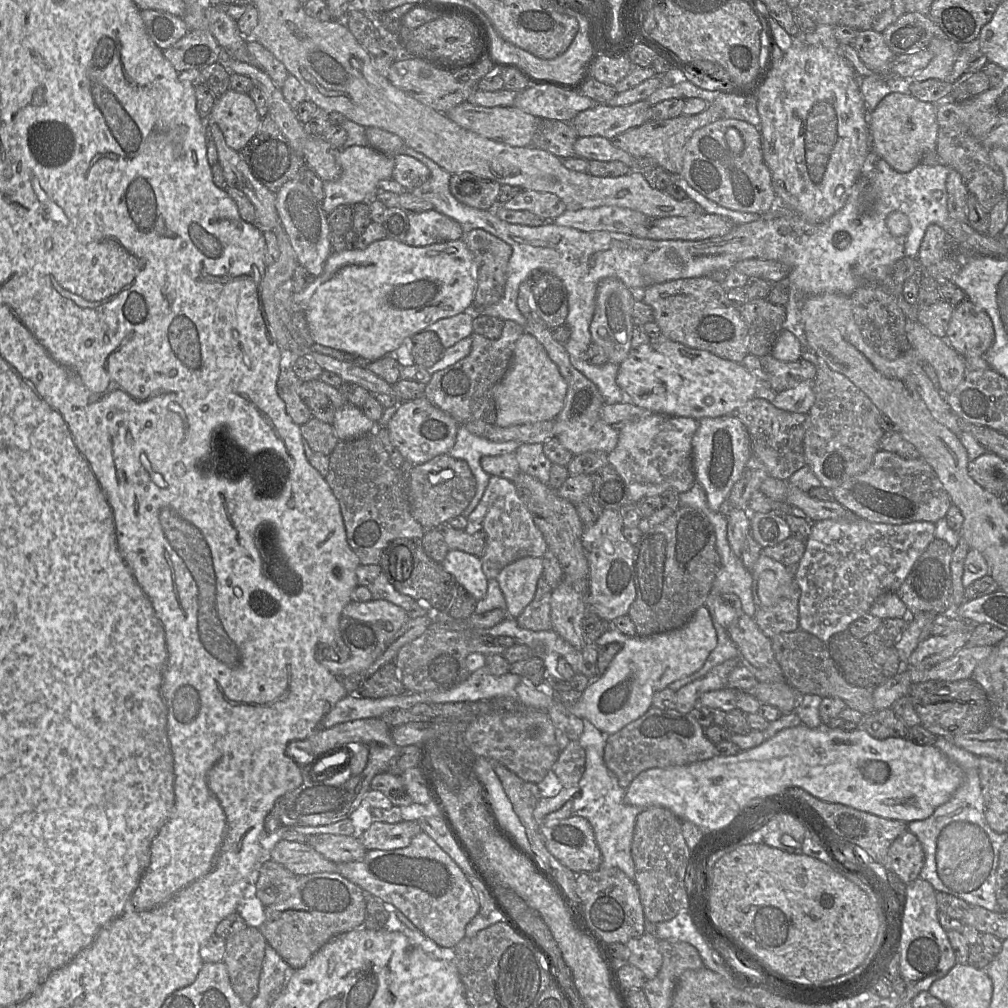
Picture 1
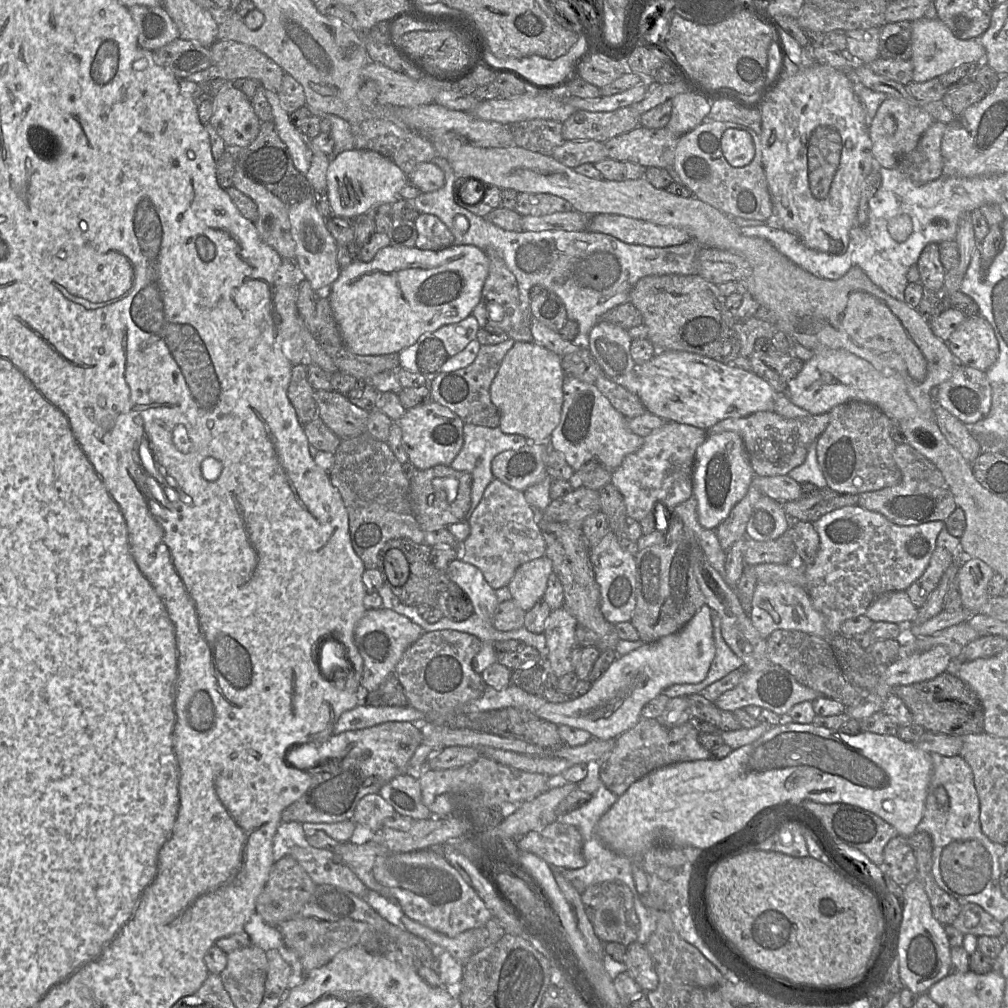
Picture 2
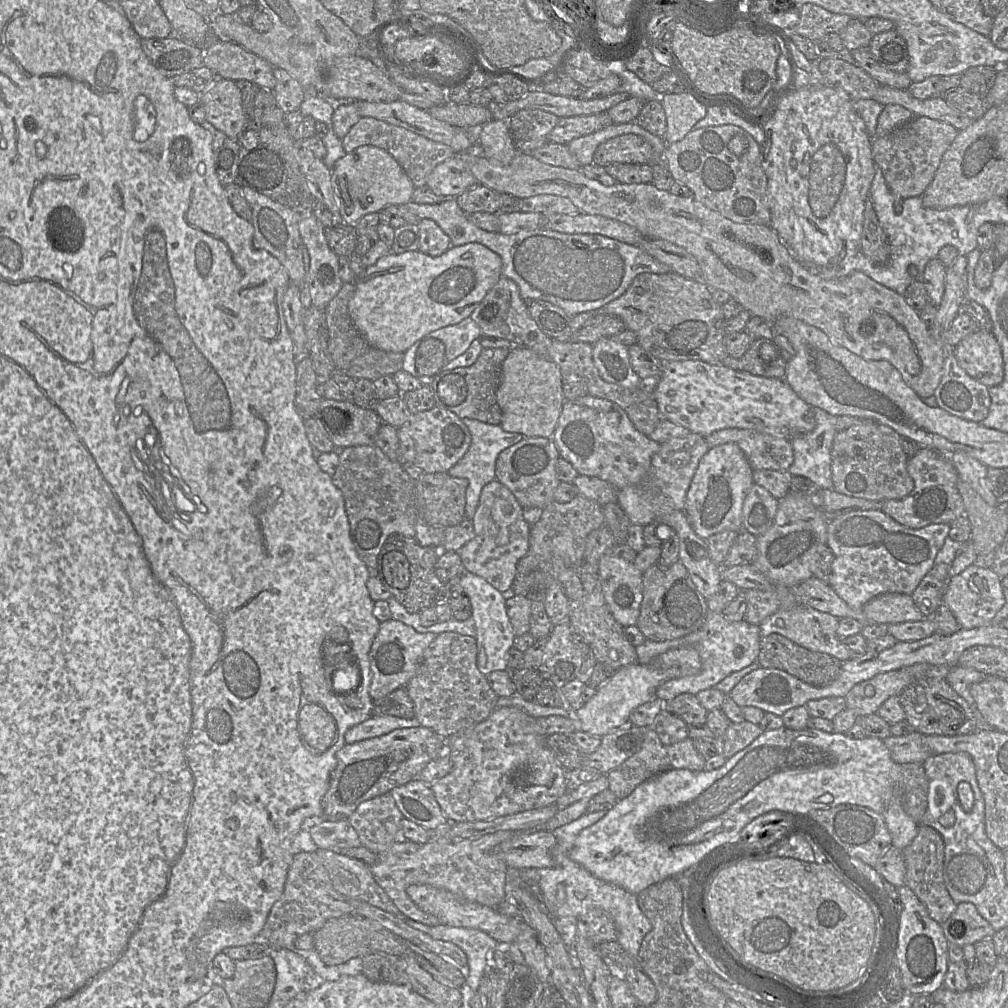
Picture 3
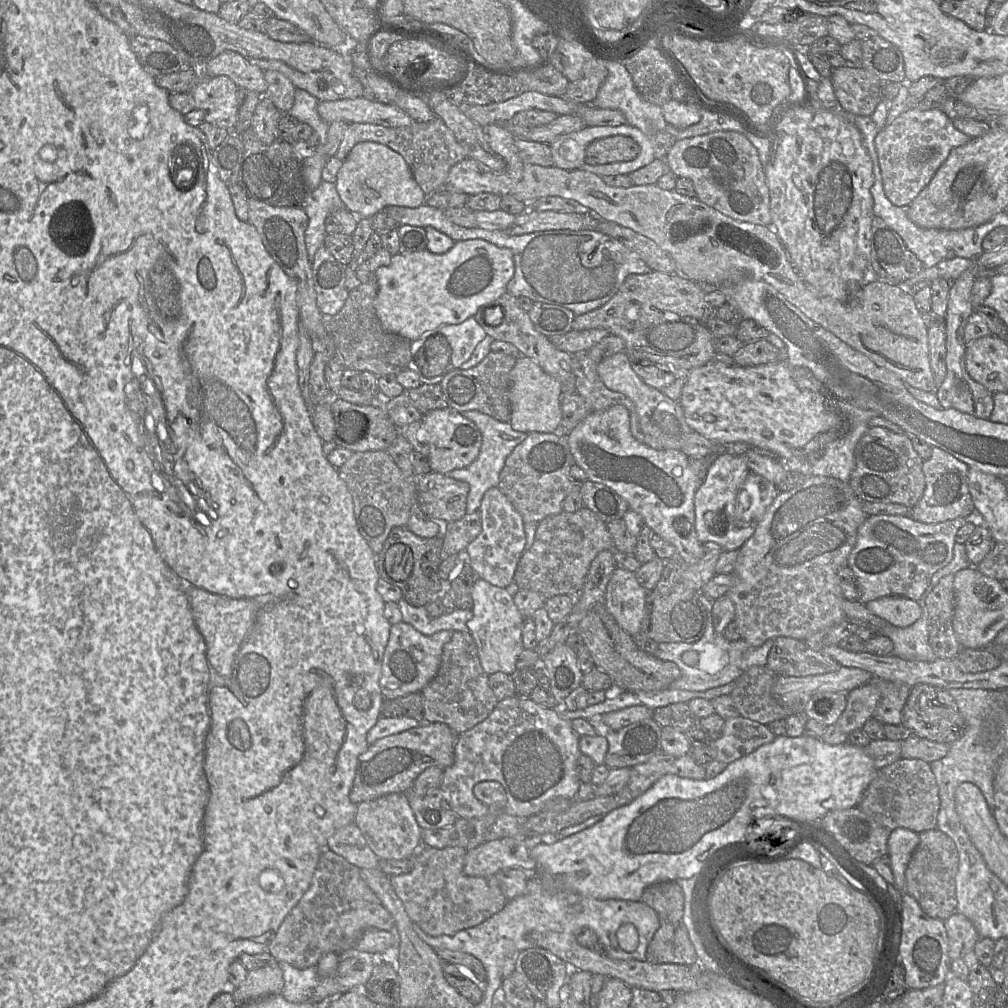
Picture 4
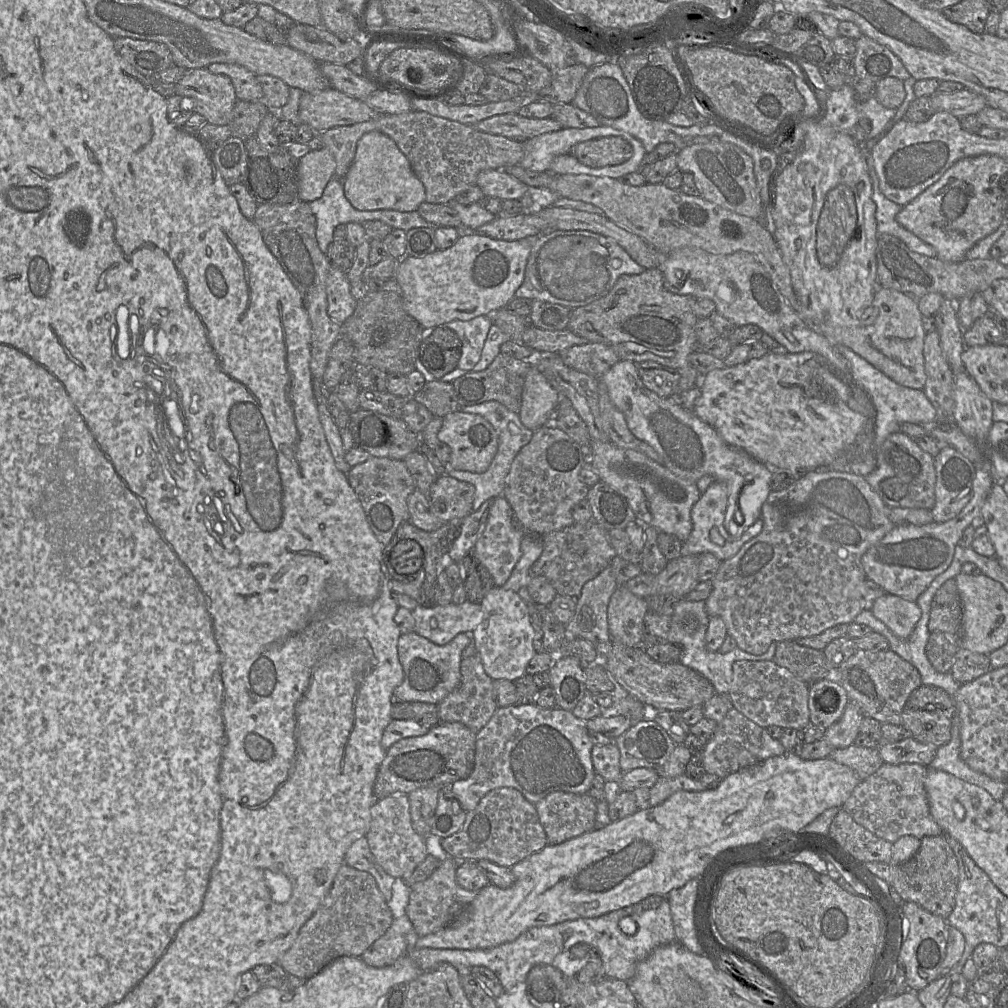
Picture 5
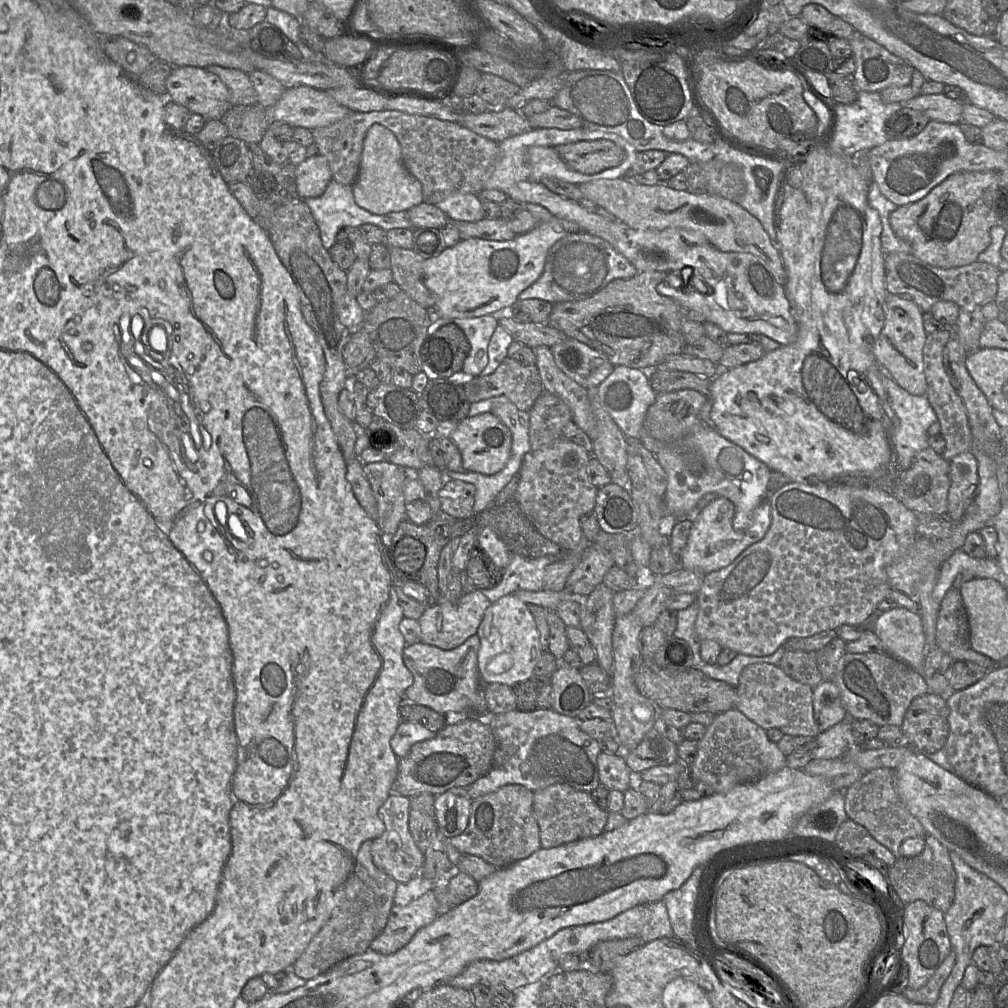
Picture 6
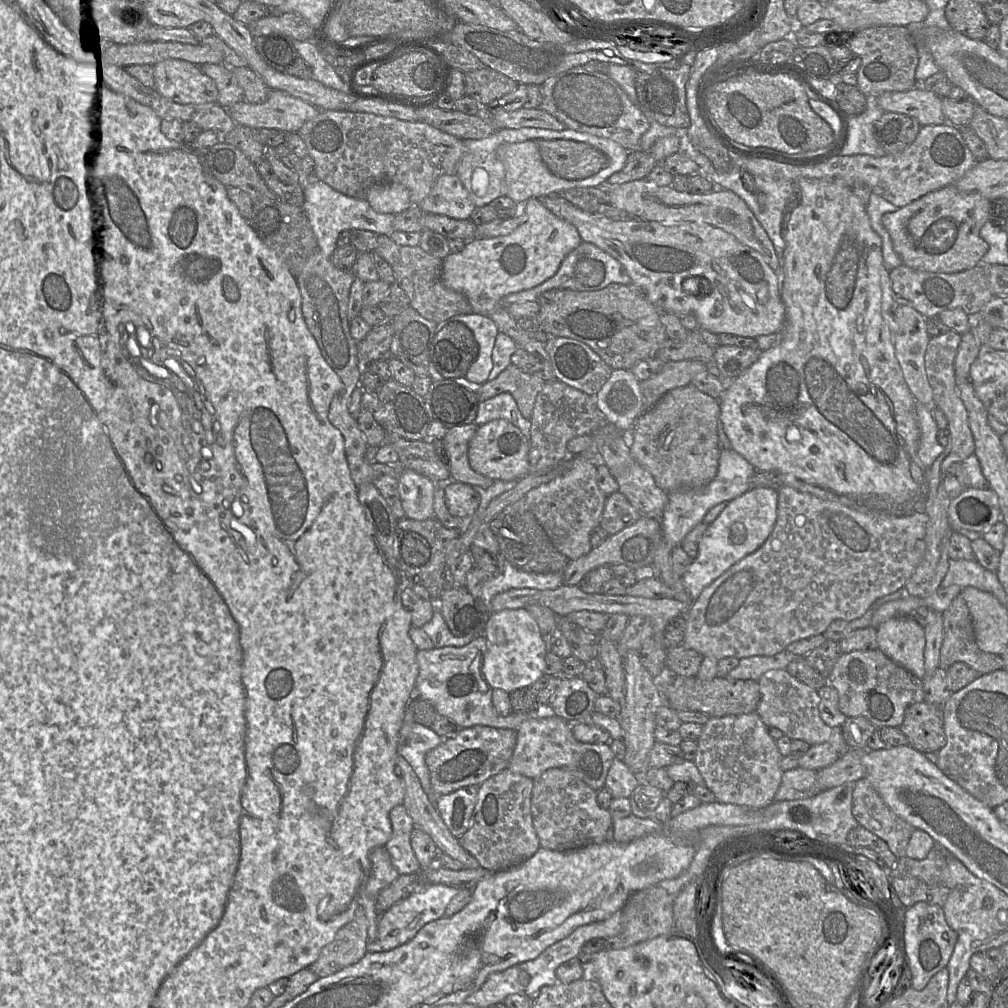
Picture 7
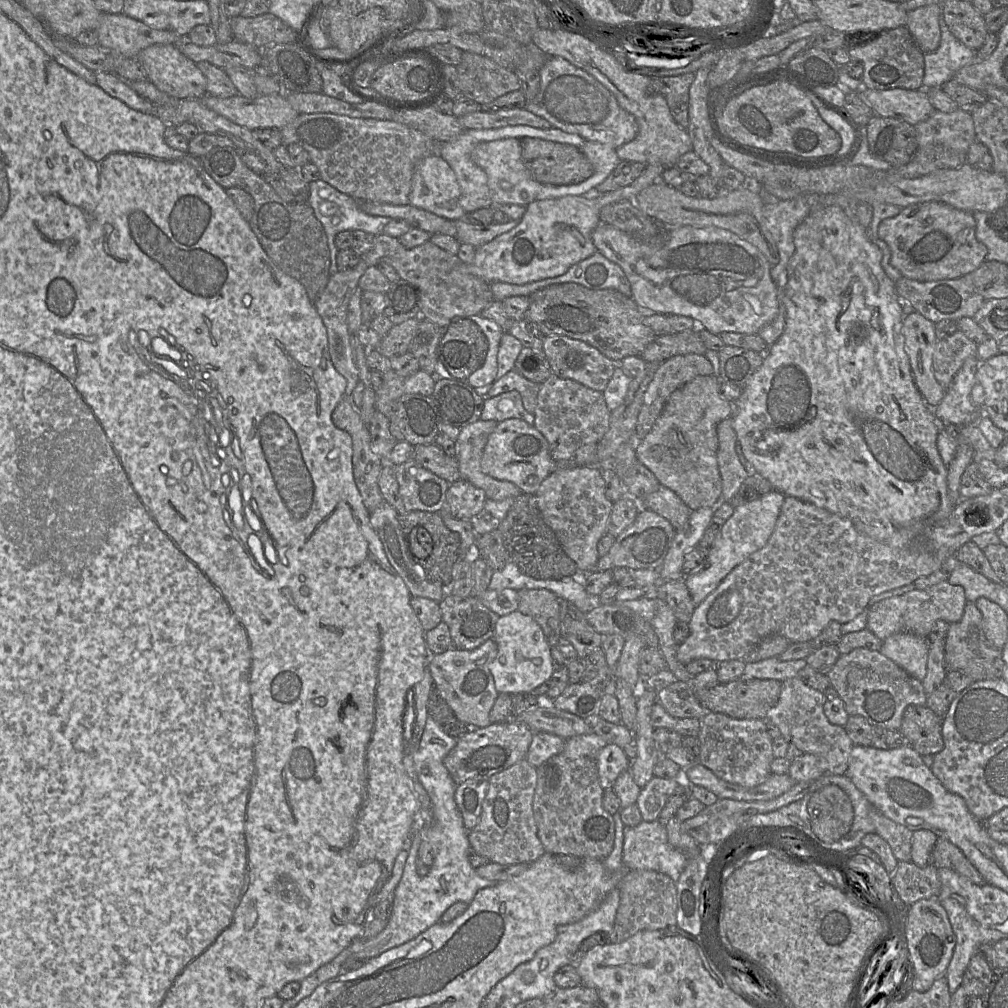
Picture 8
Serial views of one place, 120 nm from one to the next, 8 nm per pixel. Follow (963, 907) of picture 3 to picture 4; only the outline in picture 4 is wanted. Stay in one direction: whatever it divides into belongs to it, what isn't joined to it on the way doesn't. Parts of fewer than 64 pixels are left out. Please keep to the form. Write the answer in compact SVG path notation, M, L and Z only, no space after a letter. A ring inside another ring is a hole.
M954 912L944 920L944 926L948 938L949 960L963 959L979 939L974 925L963 914Z

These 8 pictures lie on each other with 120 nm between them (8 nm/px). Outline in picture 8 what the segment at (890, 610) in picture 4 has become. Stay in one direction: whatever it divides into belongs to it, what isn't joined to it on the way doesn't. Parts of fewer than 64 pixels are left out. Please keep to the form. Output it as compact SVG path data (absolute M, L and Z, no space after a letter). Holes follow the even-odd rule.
M898 632L883 640L879 651L912 677L920 681L925 678L928 638L910 632Z

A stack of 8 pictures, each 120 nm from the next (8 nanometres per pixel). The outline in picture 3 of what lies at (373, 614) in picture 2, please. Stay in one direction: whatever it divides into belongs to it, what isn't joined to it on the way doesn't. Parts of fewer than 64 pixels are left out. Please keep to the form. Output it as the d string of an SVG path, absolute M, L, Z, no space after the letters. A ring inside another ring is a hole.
M390 619L380 622L379 631L369 653L372 679L369 694L373 700L405 687L415 675L425 649L437 637L435 633L419 633L402 621Z

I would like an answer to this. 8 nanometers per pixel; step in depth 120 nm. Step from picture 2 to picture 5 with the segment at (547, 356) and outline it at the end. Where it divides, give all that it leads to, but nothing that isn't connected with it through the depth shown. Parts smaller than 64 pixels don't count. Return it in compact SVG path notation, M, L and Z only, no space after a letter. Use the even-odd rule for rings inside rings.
M532 366L526 377L522 393L519 418L522 424L534 431L552 423L561 396L545 375Z

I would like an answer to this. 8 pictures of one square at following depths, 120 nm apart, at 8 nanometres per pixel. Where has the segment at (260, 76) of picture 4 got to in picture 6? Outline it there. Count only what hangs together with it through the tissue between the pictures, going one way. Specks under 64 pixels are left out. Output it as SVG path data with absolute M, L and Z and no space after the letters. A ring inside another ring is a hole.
M210 65L206 70L217 75L228 87L231 106L257 104L257 94L247 73L218 65Z

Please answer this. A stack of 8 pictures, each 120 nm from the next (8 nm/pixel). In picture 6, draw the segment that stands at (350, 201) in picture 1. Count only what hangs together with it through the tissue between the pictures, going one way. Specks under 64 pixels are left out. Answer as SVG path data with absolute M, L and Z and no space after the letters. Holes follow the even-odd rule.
M380 124L372 125L366 133L359 173L352 185L352 192L358 206L376 215L407 212L423 202L422 184L405 168L397 138Z

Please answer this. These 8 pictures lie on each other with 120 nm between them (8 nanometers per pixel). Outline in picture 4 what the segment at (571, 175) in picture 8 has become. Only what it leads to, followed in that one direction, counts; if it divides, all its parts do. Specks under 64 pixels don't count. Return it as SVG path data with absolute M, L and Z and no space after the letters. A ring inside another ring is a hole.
M614 135L591 142L585 151L585 163L603 165L626 162L635 159L640 152L639 145L628 136Z

